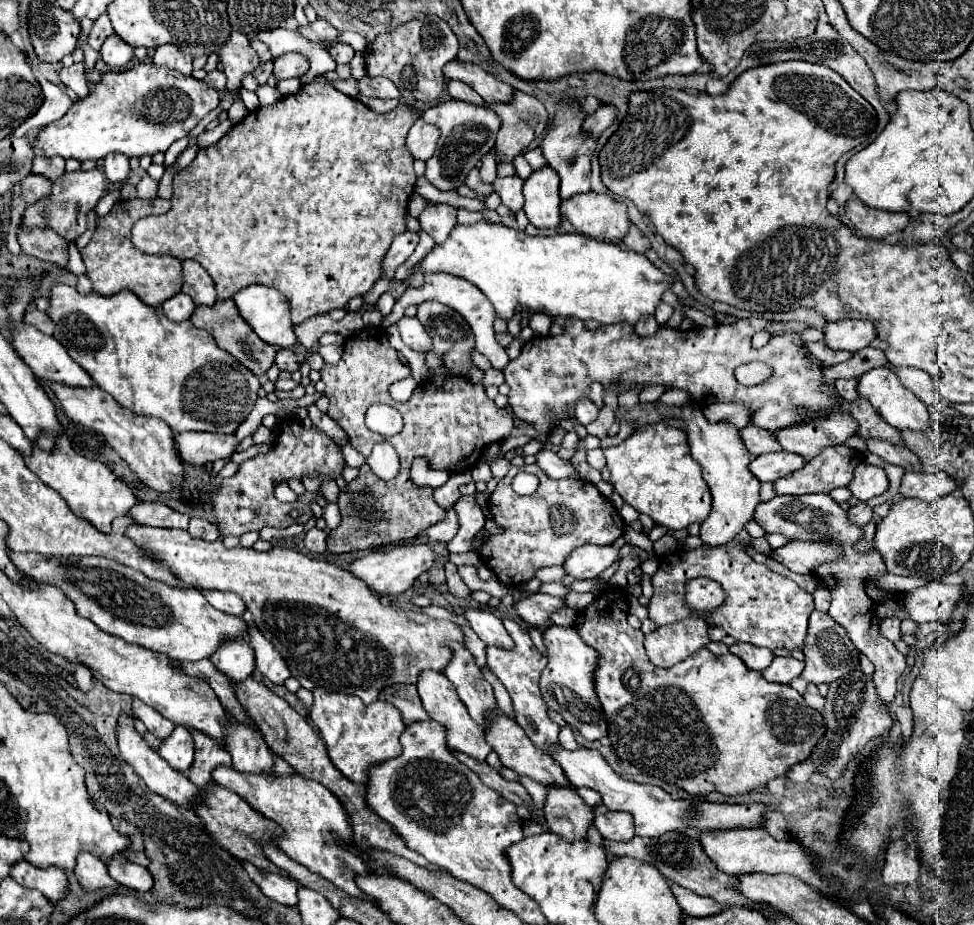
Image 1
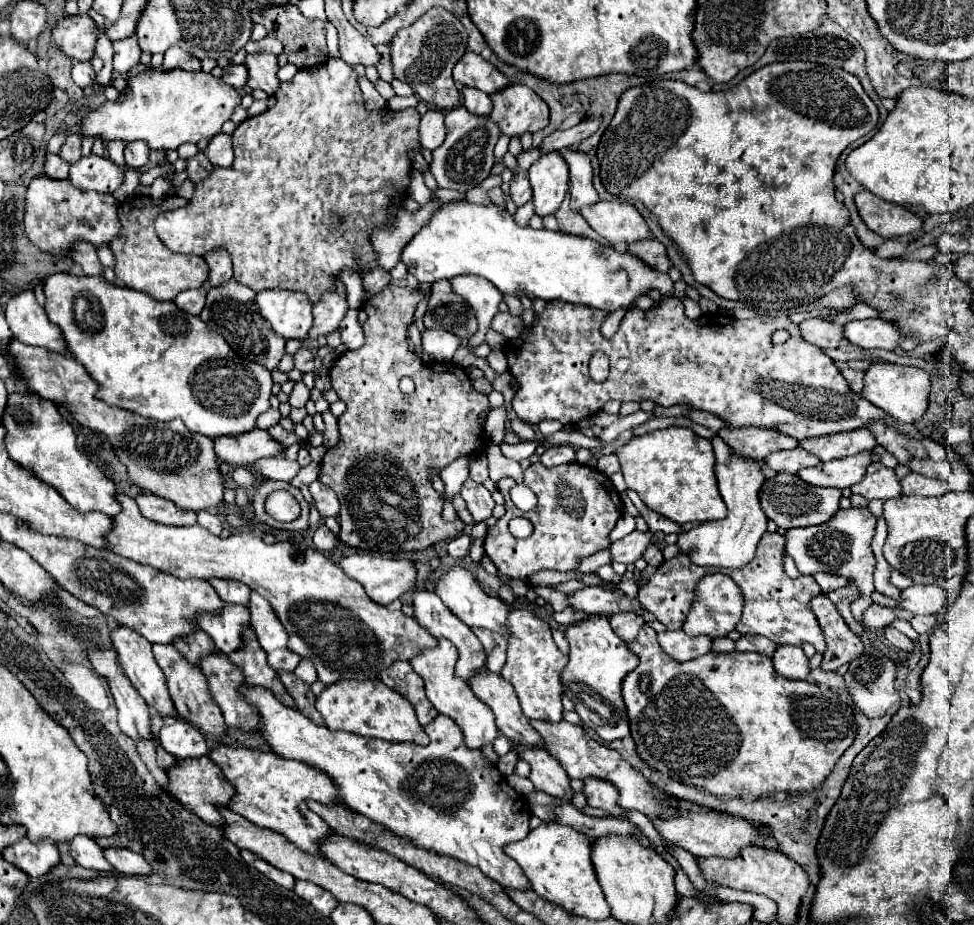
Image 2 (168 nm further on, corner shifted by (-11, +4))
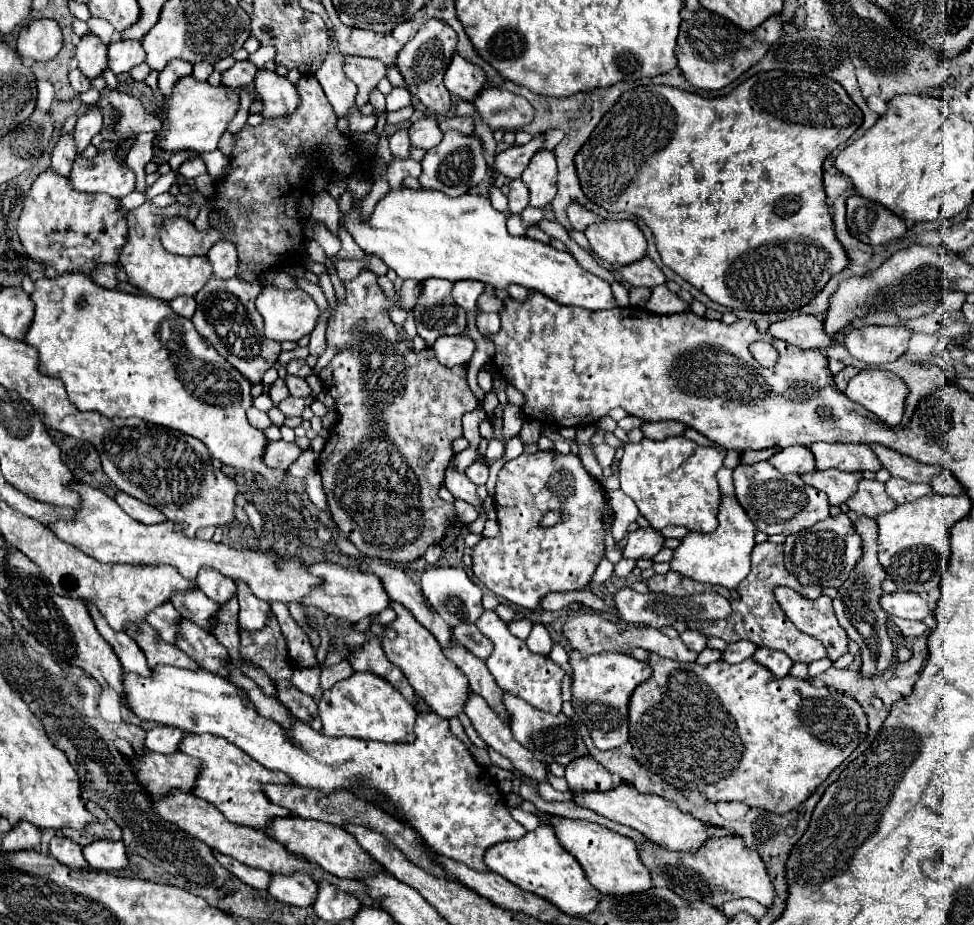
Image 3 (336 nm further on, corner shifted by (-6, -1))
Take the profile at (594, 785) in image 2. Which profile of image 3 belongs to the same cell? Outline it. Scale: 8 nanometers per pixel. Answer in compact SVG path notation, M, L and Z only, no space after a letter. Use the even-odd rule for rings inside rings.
M591 756L567 764L565 780L571 792L609 792L613 788L609 770Z

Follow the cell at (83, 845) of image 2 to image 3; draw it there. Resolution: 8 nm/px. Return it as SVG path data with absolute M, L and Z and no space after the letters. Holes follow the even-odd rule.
M55 836L49 842L49 852L53 858L57 858L59 862L63 862L65 866L69 866L73 870L89 870L89 864L83 856L81 846L65 836Z

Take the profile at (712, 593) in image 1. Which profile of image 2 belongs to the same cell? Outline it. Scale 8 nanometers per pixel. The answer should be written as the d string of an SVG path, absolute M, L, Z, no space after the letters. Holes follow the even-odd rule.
M706 575L700 579L700 583L696 585L696 607L692 607L692 611L688 613L688 619L682 627L682 631L690 637L698 637L698 635L706 635L710 639L716 637L726 637L726 633L730 633L736 623L740 621L742 615L742 595L740 589L736 587L736 583L732 583L732 579L728 579L726 575Z

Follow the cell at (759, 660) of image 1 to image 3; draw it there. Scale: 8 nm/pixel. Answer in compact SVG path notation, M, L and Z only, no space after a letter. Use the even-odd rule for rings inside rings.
M739 640L739 642L733 642L729 644L729 648L723 652L723 660L727 660L729 664L739 664L747 658L751 658L755 654L757 646L747 642L747 640Z

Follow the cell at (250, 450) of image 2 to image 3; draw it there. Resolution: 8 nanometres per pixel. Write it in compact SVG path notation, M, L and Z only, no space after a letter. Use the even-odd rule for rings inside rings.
M277 440L277 442L267 442L267 448L263 452L263 462L271 468L281 468L287 470L291 462L297 460L297 456L301 454L297 444L285 442L285 440Z

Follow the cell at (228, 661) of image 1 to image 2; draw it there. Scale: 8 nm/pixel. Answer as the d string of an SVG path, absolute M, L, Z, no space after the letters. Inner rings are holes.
M224 603L218 613L200 613L198 623L220 651L230 653L242 645L242 631L248 627L248 607Z

